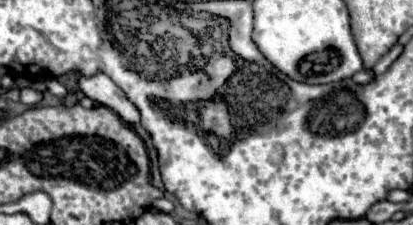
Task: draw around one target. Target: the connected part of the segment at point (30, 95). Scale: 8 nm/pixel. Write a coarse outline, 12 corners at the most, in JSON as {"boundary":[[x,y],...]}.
{"boundary":[[26,87],[20,91],[20,101],[34,107],[42,101],[42,93]]}

